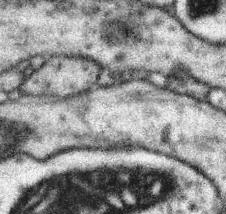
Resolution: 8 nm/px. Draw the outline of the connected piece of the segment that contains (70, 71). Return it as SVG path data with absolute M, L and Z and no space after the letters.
M85 56L49 57L25 79L20 91L35 96L75 96L97 86L101 67Z

